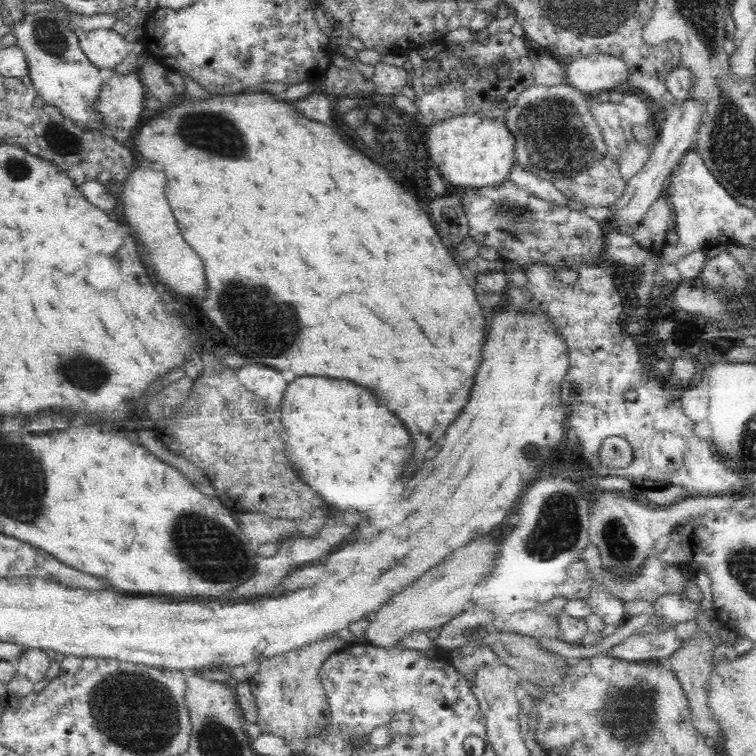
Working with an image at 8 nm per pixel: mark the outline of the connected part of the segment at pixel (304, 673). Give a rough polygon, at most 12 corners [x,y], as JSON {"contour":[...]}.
{"contour":[[333,635],[245,672],[255,732],[295,755],[332,720],[319,677]]}

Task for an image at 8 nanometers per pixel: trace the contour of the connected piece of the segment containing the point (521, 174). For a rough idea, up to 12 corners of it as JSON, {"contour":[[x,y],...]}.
{"contour":[[518,164],[509,179],[526,193],[560,207],[573,201],[553,182]]}

